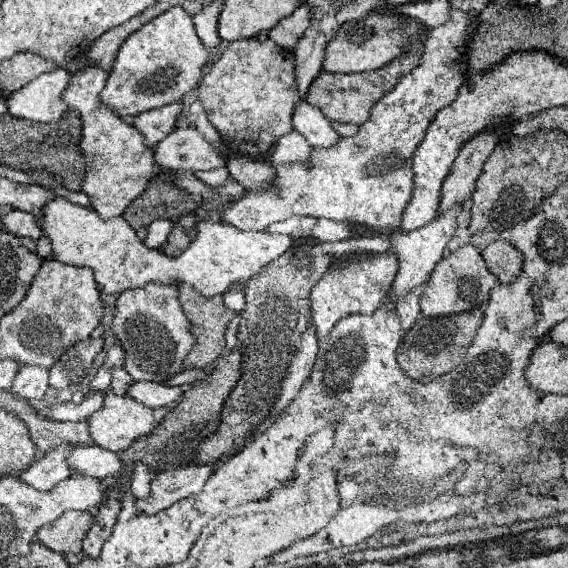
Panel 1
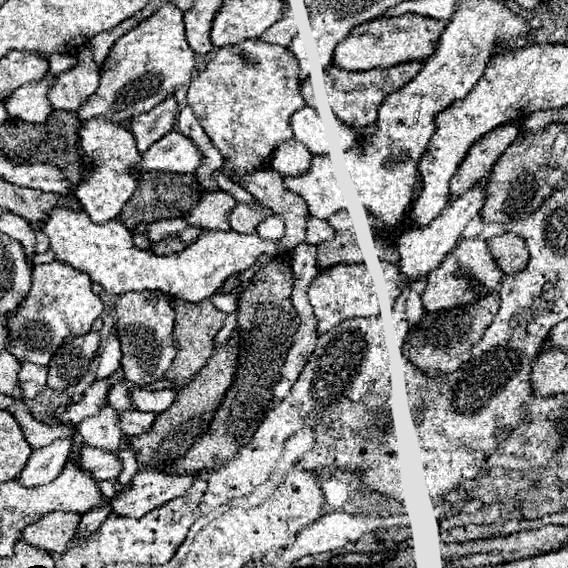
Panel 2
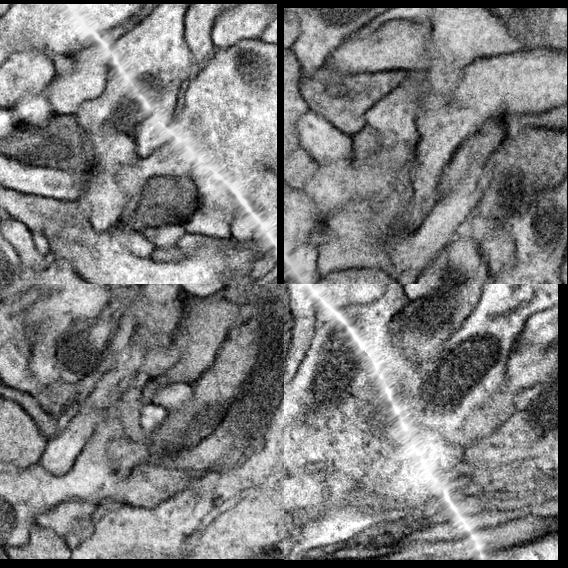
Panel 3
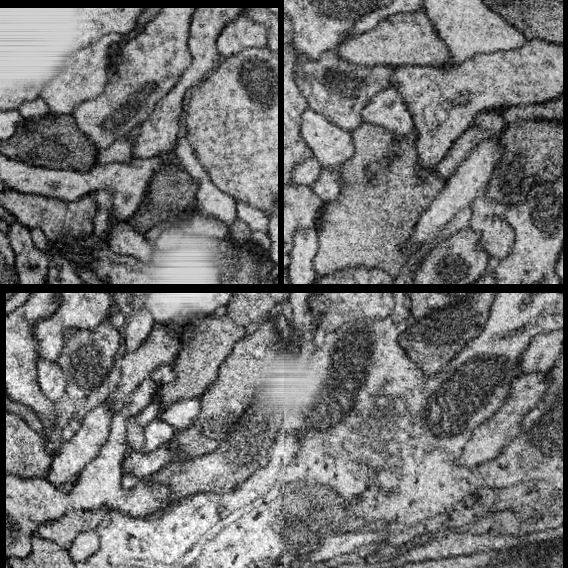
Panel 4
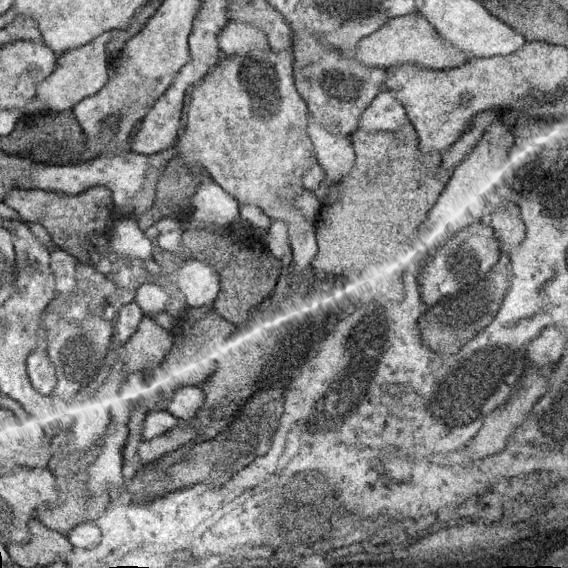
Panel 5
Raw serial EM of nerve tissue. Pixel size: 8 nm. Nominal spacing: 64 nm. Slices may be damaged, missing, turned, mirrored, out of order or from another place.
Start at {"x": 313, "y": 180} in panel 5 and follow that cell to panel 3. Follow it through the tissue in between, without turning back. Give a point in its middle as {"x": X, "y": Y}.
{"x": 297, "y": 171}

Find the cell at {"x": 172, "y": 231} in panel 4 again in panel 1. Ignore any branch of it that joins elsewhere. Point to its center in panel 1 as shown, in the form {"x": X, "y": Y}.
{"x": 158, "y": 231}

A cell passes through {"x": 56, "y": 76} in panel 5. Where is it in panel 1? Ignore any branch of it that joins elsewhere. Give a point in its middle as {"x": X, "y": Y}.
{"x": 119, "y": 166}

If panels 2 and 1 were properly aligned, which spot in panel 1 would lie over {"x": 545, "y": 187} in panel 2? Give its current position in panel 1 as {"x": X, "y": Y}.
{"x": 535, "y": 189}

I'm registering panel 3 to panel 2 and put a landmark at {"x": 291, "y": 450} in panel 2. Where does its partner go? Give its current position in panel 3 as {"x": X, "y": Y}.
{"x": 294, "y": 443}

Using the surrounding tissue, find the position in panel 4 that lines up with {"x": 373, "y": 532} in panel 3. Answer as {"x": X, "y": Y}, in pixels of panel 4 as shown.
{"x": 375, "y": 546}

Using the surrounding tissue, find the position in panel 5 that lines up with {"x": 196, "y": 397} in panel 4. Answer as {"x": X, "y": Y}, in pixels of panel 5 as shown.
{"x": 196, "y": 384}

